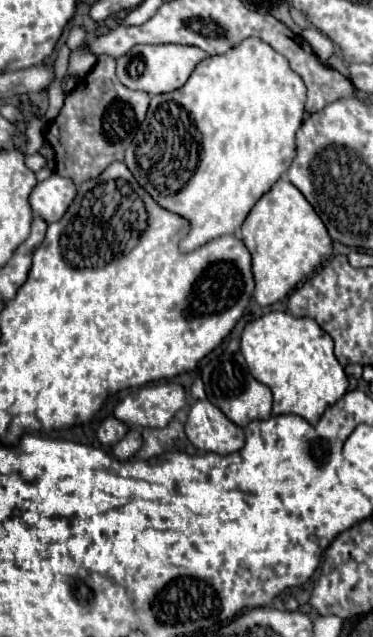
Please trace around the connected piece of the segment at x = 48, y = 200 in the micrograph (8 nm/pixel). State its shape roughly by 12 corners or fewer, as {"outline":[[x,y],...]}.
{"outline":[[54,173],[34,187],[30,207],[46,223],[62,219],[78,189]]}

